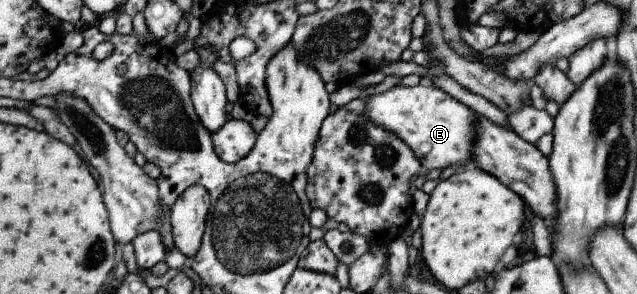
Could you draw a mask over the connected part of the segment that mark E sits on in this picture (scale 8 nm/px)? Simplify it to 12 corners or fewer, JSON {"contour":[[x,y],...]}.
{"contour":[[430,82],[366,99],[427,172],[476,167],[475,112]]}

